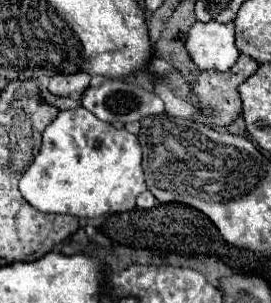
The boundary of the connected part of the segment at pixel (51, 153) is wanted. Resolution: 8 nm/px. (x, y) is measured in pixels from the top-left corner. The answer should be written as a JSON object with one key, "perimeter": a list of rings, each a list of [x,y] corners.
{"perimeter":[[[86,108],[60,112],[58,118],[44,130],[42,148],[32,160],[28,170],[20,178],[20,192],[28,204],[42,212],[72,214],[78,218],[94,218],[102,214],[128,212],[136,206],[136,198],[146,190],[142,172],[142,148],[136,134],[128,130],[118,130],[112,124],[96,118]]]}

